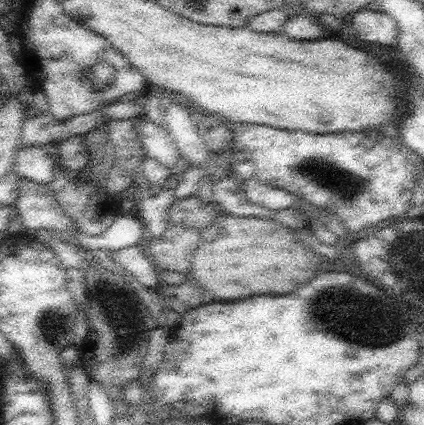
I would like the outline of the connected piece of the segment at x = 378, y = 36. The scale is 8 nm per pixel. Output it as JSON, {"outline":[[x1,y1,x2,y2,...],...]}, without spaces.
{"outline":[[369,8,360,10,352,16,349,26,366,42,394,47,398,44,396,20,386,12,375,12]]}

